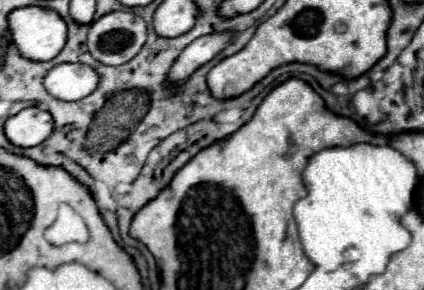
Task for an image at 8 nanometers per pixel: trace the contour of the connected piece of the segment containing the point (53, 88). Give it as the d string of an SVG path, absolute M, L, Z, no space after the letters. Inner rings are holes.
M63 63L43 77L45 91L59 101L79 101L95 91L97 73L83 63Z

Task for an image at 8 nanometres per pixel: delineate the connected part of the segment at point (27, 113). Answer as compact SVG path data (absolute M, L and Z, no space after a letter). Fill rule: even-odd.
M27 107L9 117L3 125L3 131L9 143L27 149L49 137L49 131L53 131L53 119L49 119L49 113L39 107Z

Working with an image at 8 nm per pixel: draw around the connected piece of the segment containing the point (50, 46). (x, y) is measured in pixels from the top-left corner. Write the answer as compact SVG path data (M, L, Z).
M13 9L7 15L7 23L21 57L31 61L49 61L57 57L67 41L67 25L53 9Z

